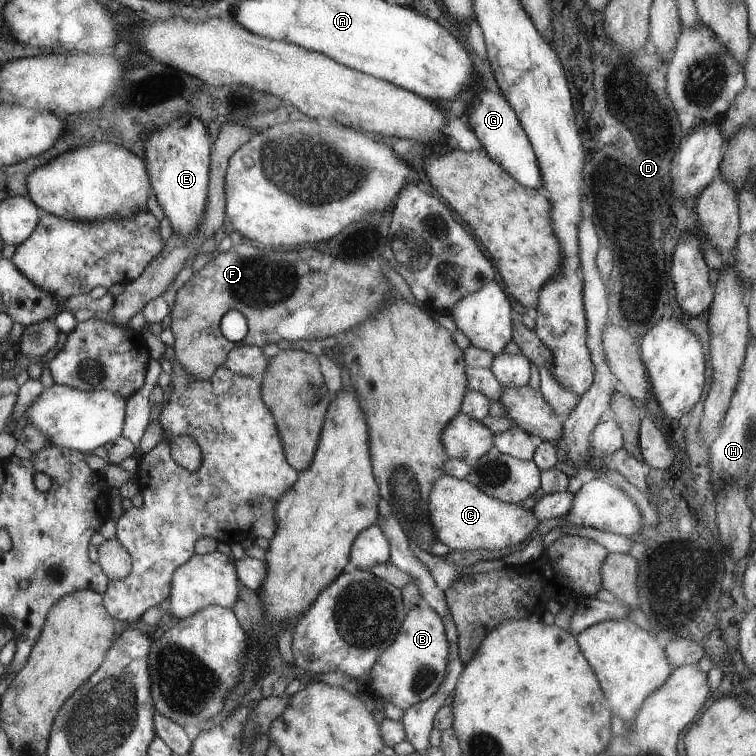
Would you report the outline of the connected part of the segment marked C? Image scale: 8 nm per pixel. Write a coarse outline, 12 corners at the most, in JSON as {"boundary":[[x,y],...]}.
{"boundary":[[443,473],[434,538],[454,550],[519,544],[539,521]]}

